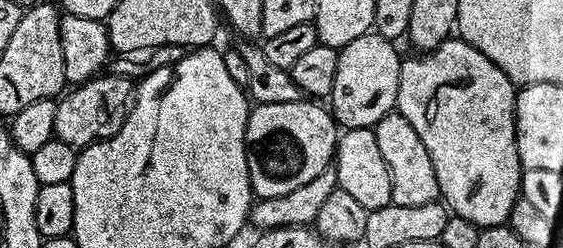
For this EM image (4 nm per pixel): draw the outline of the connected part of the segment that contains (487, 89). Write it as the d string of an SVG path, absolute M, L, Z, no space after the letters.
M459 38L444 40L431 52L412 55L416 56L410 57L409 60L407 57L400 61L400 81L398 82L398 98L396 99L395 111L402 113L406 118L406 122L410 122L410 126L414 126L418 138L422 138L422 146L426 146L426 154L430 154L430 162L434 162L434 174L438 178L443 203L455 215L466 218L466 222L474 222L482 230L507 225L508 215L512 212L514 202L520 196L520 173L522 171L518 150L516 149L517 85L513 84L512 79L497 64L490 62L490 58L486 58L486 54L482 54L482 50L470 46L465 40Z

